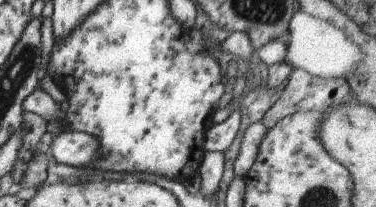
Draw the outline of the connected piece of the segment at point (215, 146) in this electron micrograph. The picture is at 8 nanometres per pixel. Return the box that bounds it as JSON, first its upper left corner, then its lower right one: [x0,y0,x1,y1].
[203,110,241,154]

